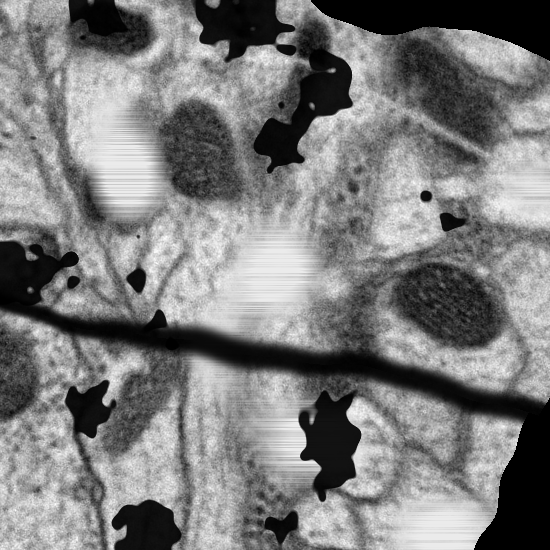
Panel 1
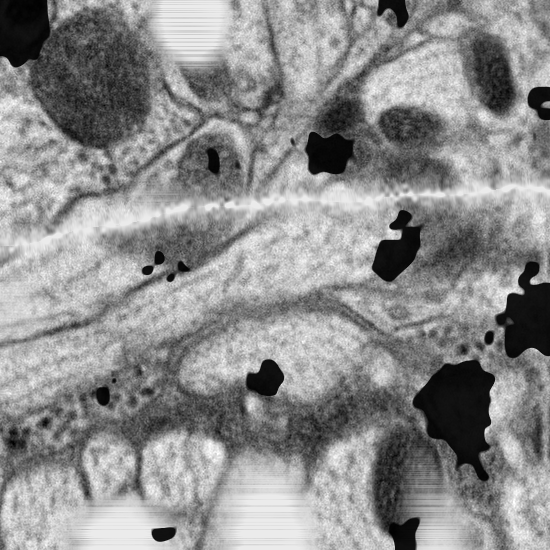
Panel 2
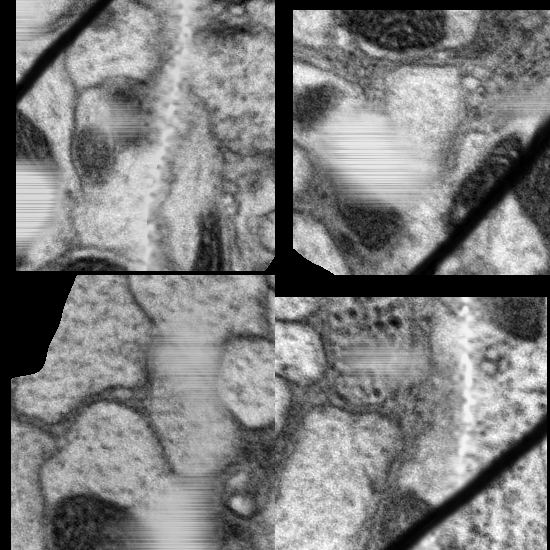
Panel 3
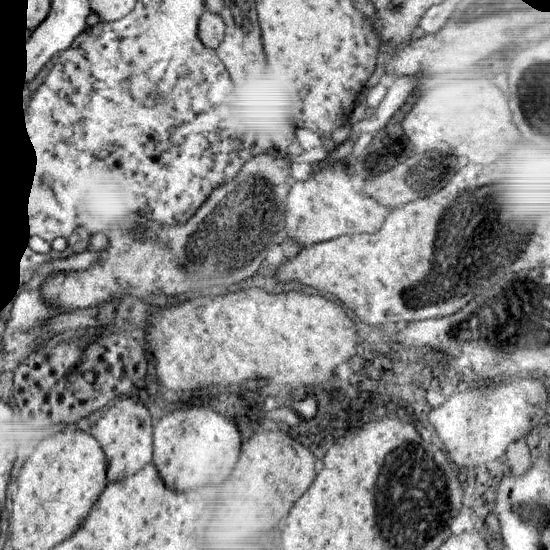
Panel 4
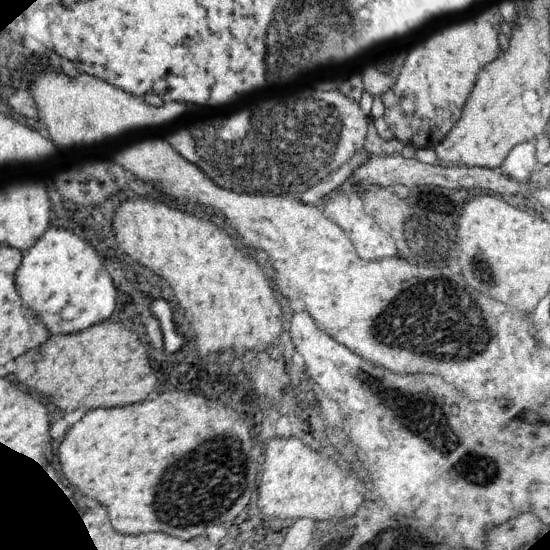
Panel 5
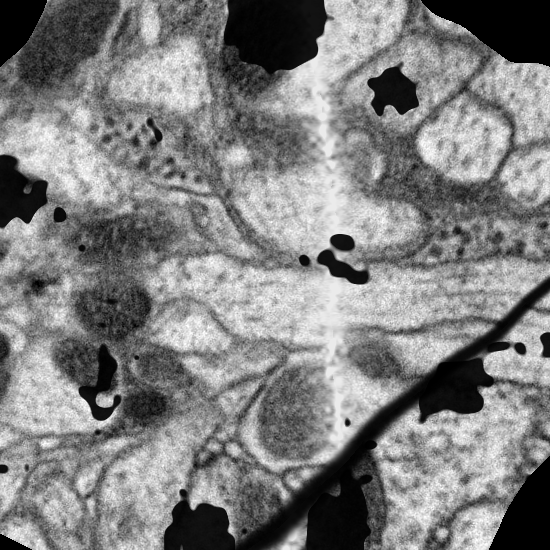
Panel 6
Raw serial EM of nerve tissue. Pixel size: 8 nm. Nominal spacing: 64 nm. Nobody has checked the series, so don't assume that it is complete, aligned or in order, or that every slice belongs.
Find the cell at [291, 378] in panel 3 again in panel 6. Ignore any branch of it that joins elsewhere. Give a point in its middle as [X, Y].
[529, 175]

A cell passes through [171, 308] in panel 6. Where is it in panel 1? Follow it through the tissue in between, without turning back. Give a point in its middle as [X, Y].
[166, 243]

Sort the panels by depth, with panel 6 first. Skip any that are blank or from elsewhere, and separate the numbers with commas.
6, 2, 1, 5, 4, 3

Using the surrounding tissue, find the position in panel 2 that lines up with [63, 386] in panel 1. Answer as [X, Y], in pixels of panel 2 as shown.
[110, 167]

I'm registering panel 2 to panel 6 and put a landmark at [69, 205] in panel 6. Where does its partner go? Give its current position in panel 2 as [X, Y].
[512, 259]

